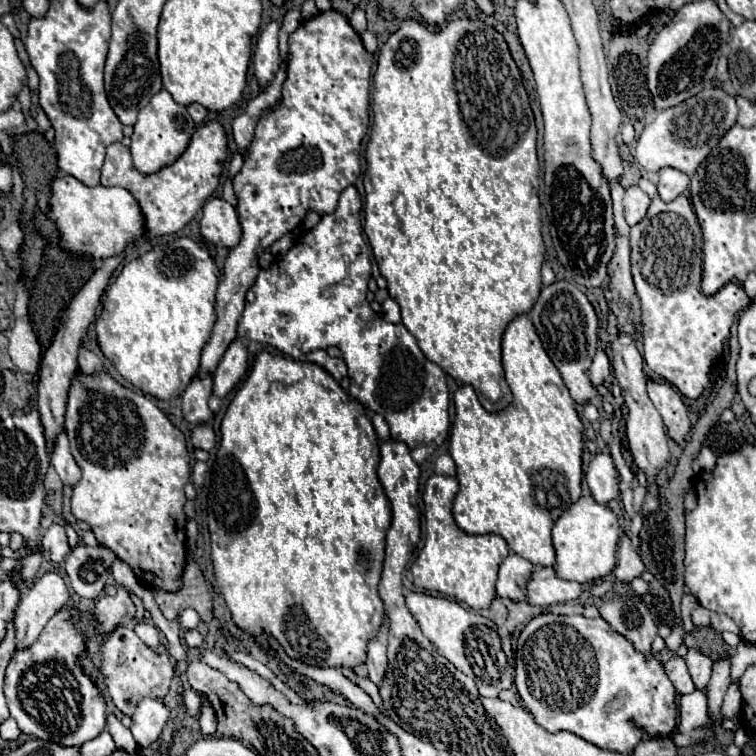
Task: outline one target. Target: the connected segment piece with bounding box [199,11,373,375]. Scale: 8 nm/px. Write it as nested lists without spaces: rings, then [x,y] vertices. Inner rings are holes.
[[[337,11],[319,13],[289,35],[287,79],[281,103],[269,109],[257,123],[243,169],[233,179],[243,233],[225,261],[215,303],[217,321],[211,339],[203,347],[199,375],[213,375],[223,353],[237,337],[245,293],[259,271],[257,257],[295,225],[291,213],[285,211],[299,205],[301,197],[317,197],[311,209],[321,215],[333,213],[339,193],[361,175],[359,155],[361,141],[369,129],[371,65],[373,55],[365,51],[355,29]],[[277,157],[281,157],[281,163],[277,163]]]

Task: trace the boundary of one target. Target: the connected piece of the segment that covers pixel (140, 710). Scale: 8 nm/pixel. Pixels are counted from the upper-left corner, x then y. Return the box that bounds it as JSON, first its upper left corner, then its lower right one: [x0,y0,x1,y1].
[131,697,169,747]

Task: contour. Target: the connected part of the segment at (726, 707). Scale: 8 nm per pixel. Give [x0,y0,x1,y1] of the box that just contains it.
[721,683,741,717]

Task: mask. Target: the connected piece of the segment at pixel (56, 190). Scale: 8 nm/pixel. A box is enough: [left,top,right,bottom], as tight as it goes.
[49,177,147,259]

